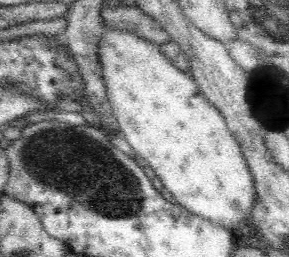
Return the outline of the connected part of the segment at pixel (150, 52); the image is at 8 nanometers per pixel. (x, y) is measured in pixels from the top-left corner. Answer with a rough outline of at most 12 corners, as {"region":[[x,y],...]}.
{"region":[[136,32],[98,54],[164,193],[234,231],[256,190],[190,73]]}

